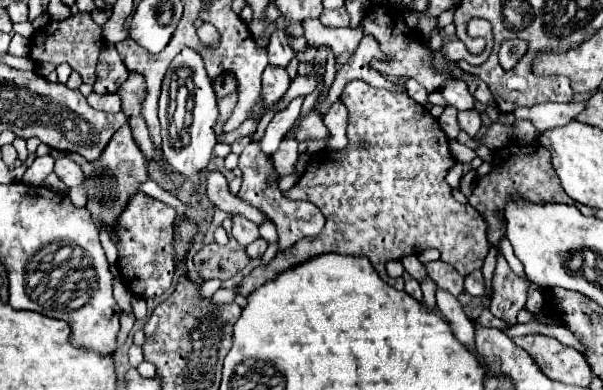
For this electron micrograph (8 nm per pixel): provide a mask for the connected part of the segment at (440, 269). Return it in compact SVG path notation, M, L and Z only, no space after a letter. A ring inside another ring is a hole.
M427 261L425 267L427 267L429 277L437 283L437 287L449 291L455 297L463 291L463 275L459 275L459 271L455 267L451 267L449 263Z

